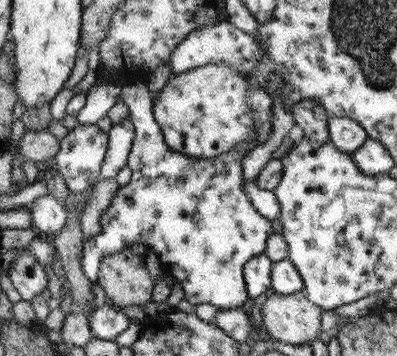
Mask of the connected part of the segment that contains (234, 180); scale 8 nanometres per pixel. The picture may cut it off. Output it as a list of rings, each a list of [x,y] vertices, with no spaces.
[[[133,81],[121,85],[121,100],[128,106],[129,118],[134,126],[134,139],[128,154],[128,166],[132,170],[131,182],[119,188],[111,204],[100,218],[100,231],[90,236],[83,245],[82,269],[93,283],[97,282],[101,261],[105,255],[126,249],[132,244],[144,244],[154,252],[166,269],[166,274],[177,279],[184,290],[184,299],[192,305],[213,304],[218,310],[242,308],[248,299],[247,283],[244,281],[244,266],[253,257],[264,252],[268,238],[273,234],[271,221],[259,214],[244,191],[245,179],[241,160],[259,144],[267,142],[272,131],[271,104],[273,95],[261,89],[256,82],[250,84],[248,102],[260,132],[250,142],[244,142],[220,156],[197,159],[171,150],[164,139],[160,123],[153,114],[153,94],[146,81]]]

